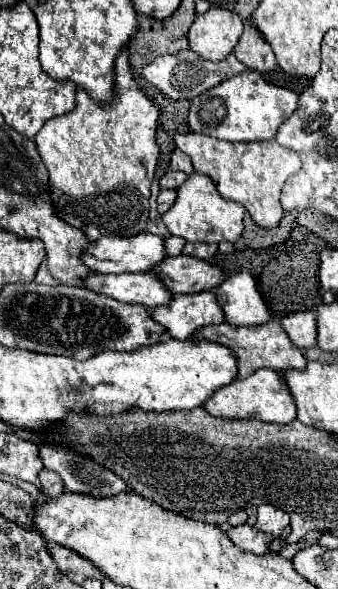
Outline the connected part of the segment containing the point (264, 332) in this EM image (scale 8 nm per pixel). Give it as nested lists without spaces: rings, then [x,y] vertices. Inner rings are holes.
[[[268,321],[266,325],[258,325],[258,327],[240,327],[240,325],[222,323],[222,325],[200,329],[194,335],[194,339],[208,339],[208,341],[216,341],[230,347],[238,359],[238,378],[240,379],[246,378],[260,368],[271,368],[276,371],[282,371],[282,369],[304,371],[306,361],[308,361],[306,351],[296,347],[286,335],[286,331],[282,331],[280,323],[276,321]]]

